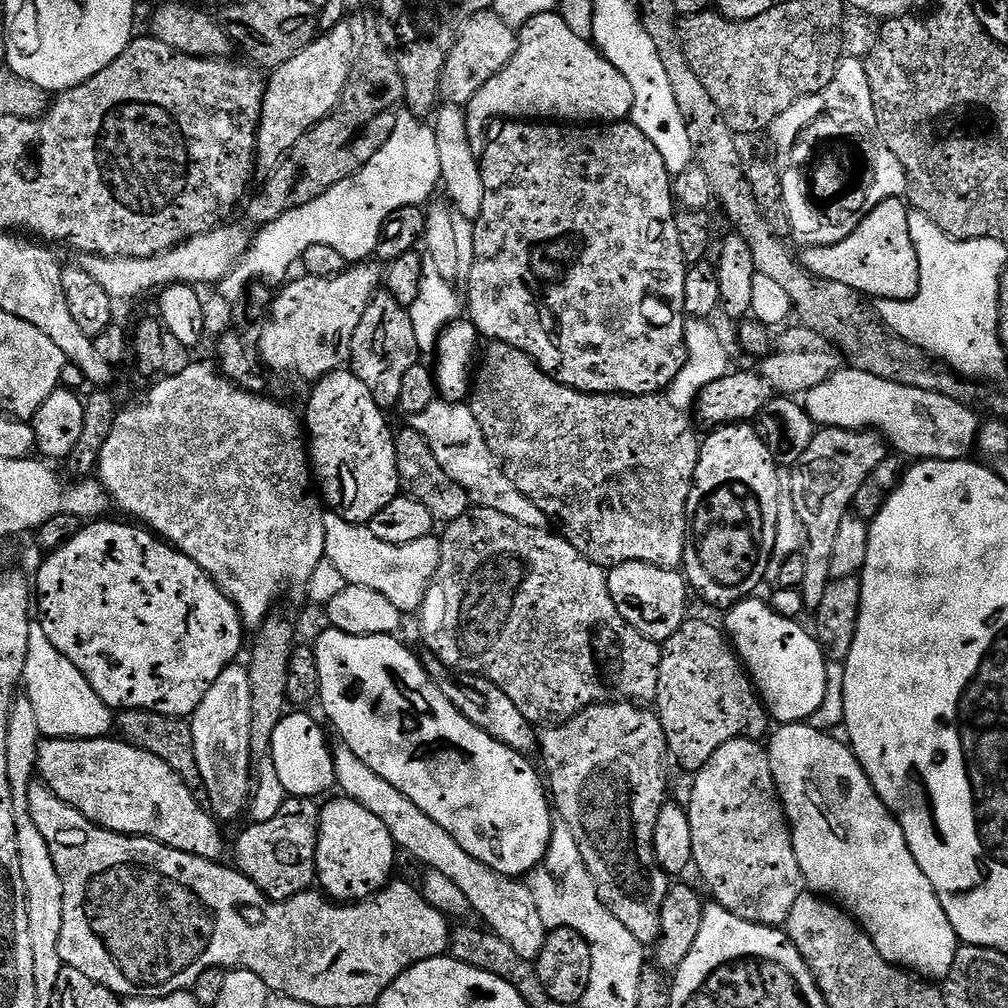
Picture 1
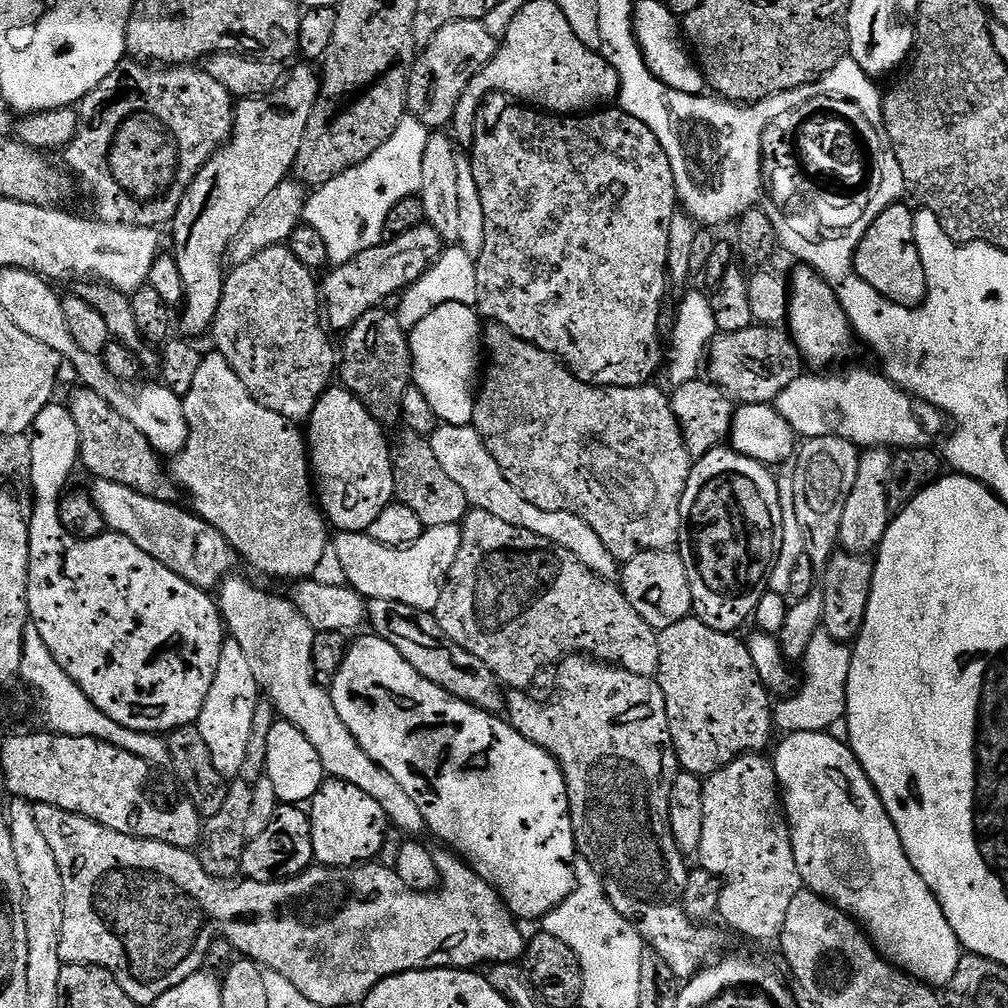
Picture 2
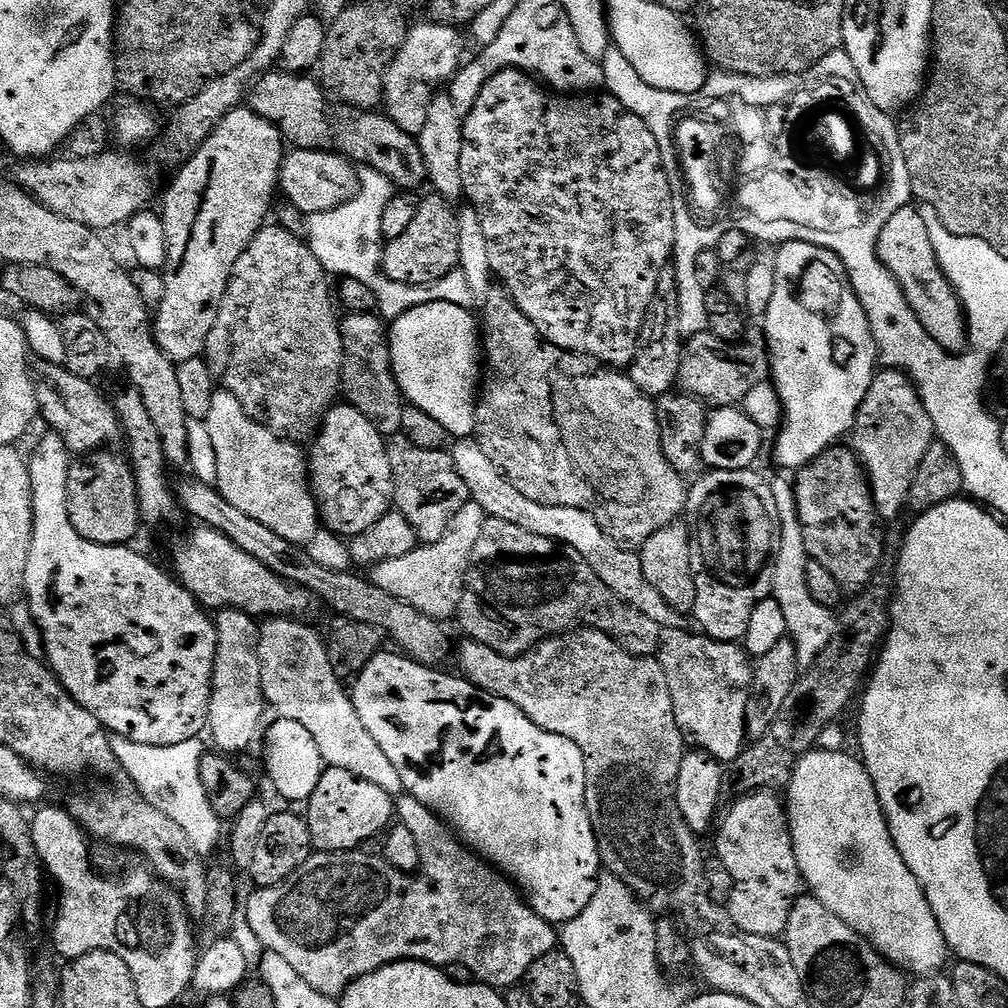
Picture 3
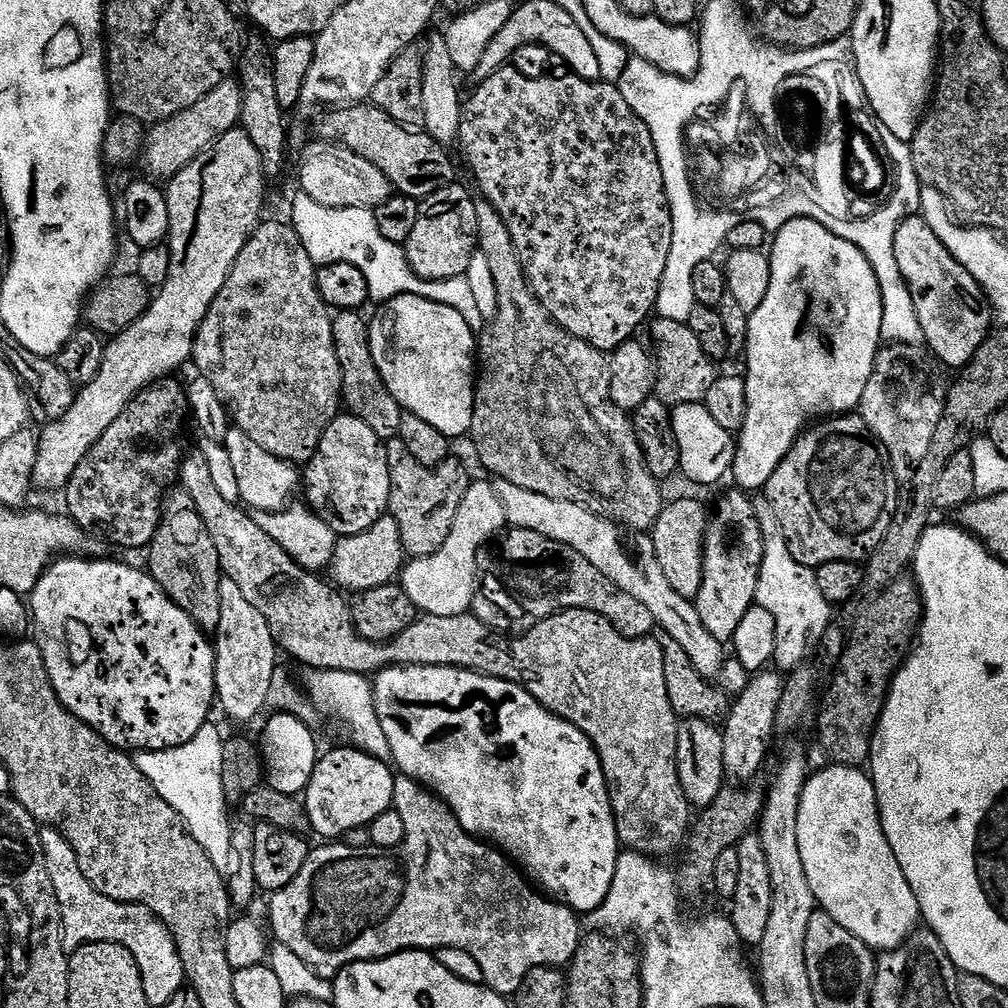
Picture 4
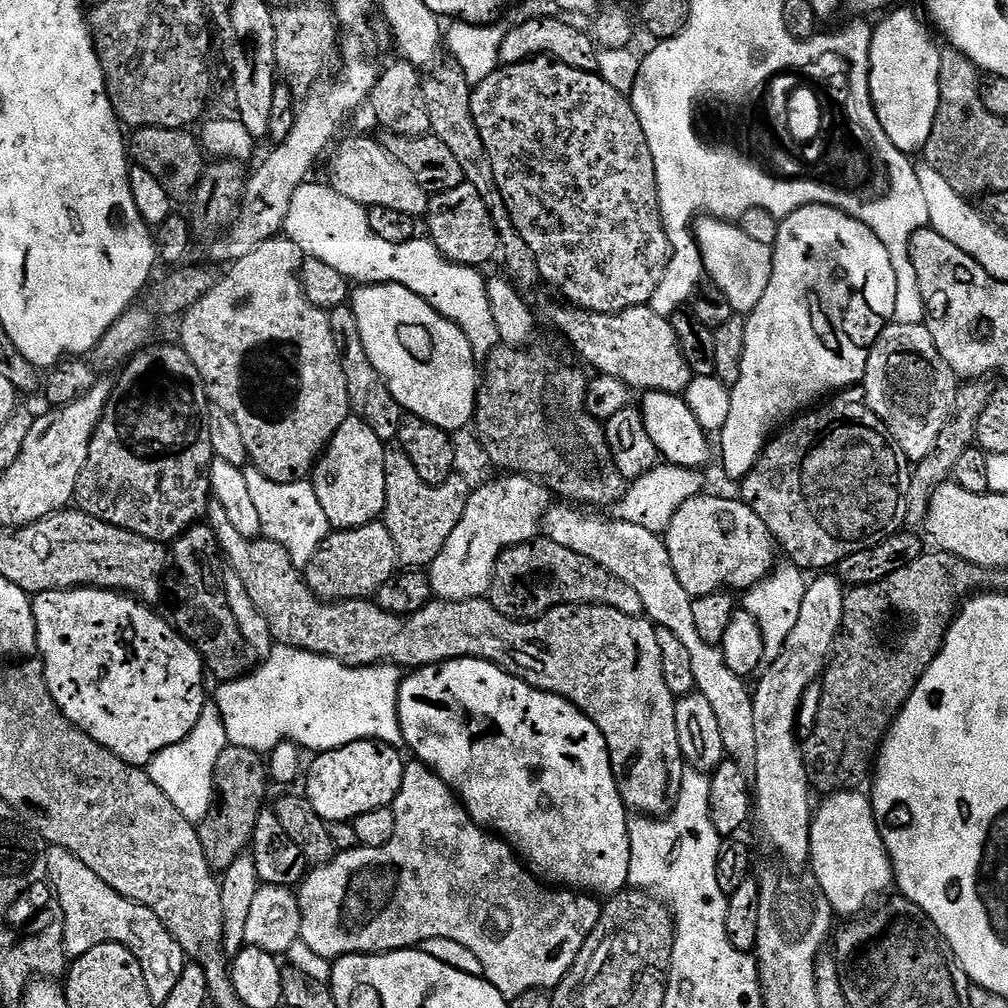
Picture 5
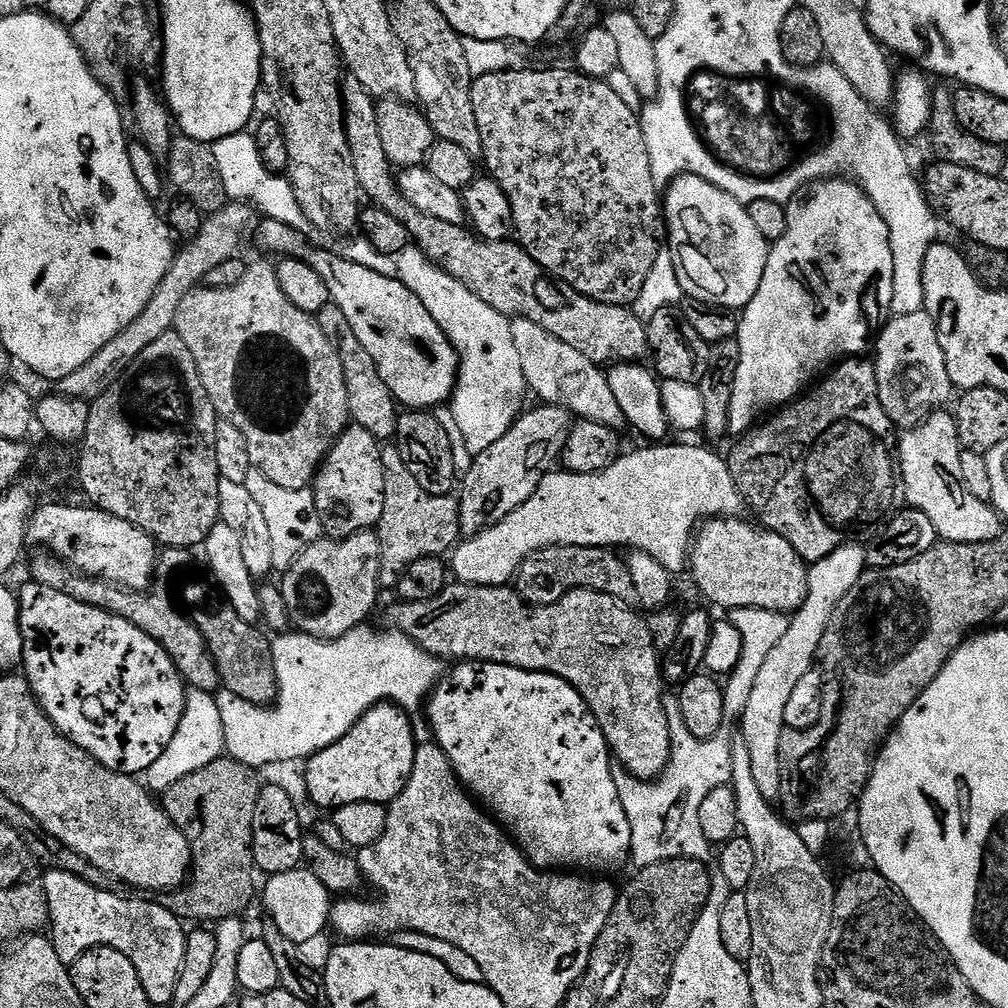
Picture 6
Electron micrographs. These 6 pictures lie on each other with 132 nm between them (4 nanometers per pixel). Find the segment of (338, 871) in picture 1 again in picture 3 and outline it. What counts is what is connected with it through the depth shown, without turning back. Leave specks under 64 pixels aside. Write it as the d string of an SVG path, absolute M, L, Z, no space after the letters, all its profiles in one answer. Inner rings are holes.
M325 767L318 786L314 786L314 794L306 801L306 808L308 808L306 819L312 847L317 852L351 852L356 850L362 840L381 835L394 820L394 797L386 794L386 790L382 790L379 786L374 786L374 782L366 782L362 778L350 774L350 770L342 770L341 768Z

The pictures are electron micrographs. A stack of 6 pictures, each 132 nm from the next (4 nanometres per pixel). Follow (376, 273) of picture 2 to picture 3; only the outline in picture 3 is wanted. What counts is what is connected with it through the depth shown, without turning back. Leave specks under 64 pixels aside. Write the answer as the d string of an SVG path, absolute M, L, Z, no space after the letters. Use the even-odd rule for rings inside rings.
M435 194L425 195L418 206L418 215L400 237L387 241L382 248L382 271L394 282L403 284L432 284L446 278L446 274L457 271L458 230L460 212L453 201Z

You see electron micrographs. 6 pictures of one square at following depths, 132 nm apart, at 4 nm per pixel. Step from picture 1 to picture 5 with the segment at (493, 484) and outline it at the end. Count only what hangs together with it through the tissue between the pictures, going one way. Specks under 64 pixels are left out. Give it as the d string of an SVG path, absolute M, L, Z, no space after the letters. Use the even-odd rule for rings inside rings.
M560 506L564 508L549 507L545 512L542 521L542 532L545 537L558 546L566 546L566 550L574 550L574 554L582 554L594 562L598 562L610 574L617 578L622 578L637 593L638 598L642 598L644 616L651 620L653 624L670 630L682 646L686 646L686 654L690 654L690 670L694 670L695 691L700 692L710 702L714 709L714 714L718 717L718 727L722 733L722 746L725 753L739 766L743 772L752 774L756 770L756 739L754 738L754 702L752 701L753 689L746 685L745 677L734 674L730 666L726 666L724 655L721 654L719 647L710 642L706 642L698 634L698 626L694 626L694 597L686 594L682 590L682 582L678 582L678 574L674 574L674 566L670 566L670 554L666 550L663 539L657 533L646 530L646 526L634 526L634 522L609 518L603 520L600 516L587 516L587 511L581 510L576 506Z

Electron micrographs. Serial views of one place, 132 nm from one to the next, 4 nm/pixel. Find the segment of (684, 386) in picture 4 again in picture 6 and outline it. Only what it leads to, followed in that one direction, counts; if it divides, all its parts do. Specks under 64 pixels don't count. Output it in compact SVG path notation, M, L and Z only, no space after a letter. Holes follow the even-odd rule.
M355 82L345 83L342 91L344 94L344 125L348 131L352 161L354 170L358 174L361 193L367 199L369 196L372 199L369 201L375 207L386 210L386 214L394 214L394 218L398 218L398 222L402 222L402 226L406 226L415 247L420 248L422 254L426 254L426 258L430 258L430 262L434 262L442 270L446 270L446 274L458 278L471 292L478 294L478 298L482 298L482 302L494 306L494 310L498 310L506 318L525 316L530 318L530 322L538 322L538 326L542 326L542 330L554 334L554 338L562 338L562 342L566 342L566 346L574 346L574 350L586 354L586 358L590 358L590 362L601 366L615 366L619 363L640 362L649 355L648 325L637 318L631 307L623 304L603 304L597 300L587 300L584 296L576 296L569 304L562 305L560 312L555 312L554 309L547 308L540 301L539 294L536 293L540 288L542 269L534 262L534 258L530 258L528 251L520 247L519 243L512 240L484 240L464 224L442 222L442 218L430 218L430 214L422 214L422 210L418 210L418 206L411 204L400 193L400 186L394 175L394 165L386 158L382 138L378 138L377 101L372 93L367 92L361 84Z

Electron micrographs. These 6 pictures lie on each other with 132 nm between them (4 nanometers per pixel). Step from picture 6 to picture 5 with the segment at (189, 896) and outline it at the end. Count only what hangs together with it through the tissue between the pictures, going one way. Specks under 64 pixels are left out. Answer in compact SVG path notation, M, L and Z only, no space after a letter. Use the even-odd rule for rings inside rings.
M224 748L222 754L218 754L216 763L216 788L218 795L214 800L214 808L217 813L220 811L220 816L213 815L203 821L198 831L209 866L213 873L222 874L230 862L234 862L234 858L238 858L251 845L258 814L265 811L264 799L270 789L265 757L245 748Z

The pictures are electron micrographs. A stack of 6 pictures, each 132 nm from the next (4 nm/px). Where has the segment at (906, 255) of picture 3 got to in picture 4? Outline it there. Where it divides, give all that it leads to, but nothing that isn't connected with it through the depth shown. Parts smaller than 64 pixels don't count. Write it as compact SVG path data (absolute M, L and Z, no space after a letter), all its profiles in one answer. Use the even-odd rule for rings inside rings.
M919 215L906 216L898 226L894 234L894 256L914 298L914 310L928 351L945 369L966 367L994 328L994 312L984 289Z

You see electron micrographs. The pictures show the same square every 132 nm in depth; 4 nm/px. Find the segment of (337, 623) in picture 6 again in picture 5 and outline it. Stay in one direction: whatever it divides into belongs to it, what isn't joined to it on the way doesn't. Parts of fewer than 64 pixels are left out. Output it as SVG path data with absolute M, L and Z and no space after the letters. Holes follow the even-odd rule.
M373 522L361 528L333 531L314 554L306 569L310 590L325 602L362 600L371 597L398 571L394 538L383 522Z

